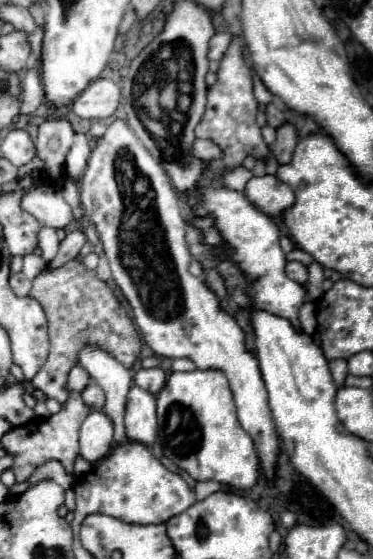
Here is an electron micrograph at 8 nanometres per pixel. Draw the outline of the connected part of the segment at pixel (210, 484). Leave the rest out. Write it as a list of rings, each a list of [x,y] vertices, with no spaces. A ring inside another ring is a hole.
[[[198,481],[194,489],[196,489],[196,497],[198,499],[206,499],[210,493],[214,493],[214,491],[220,489],[220,483],[214,483],[214,481]]]

